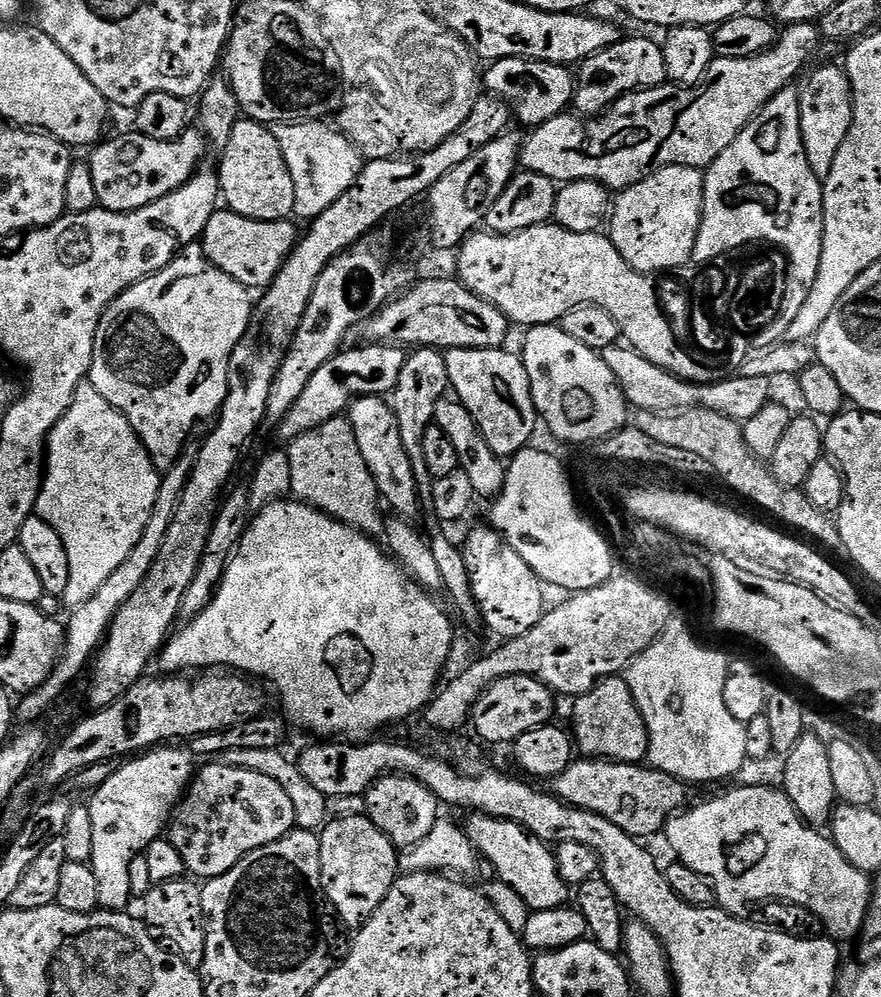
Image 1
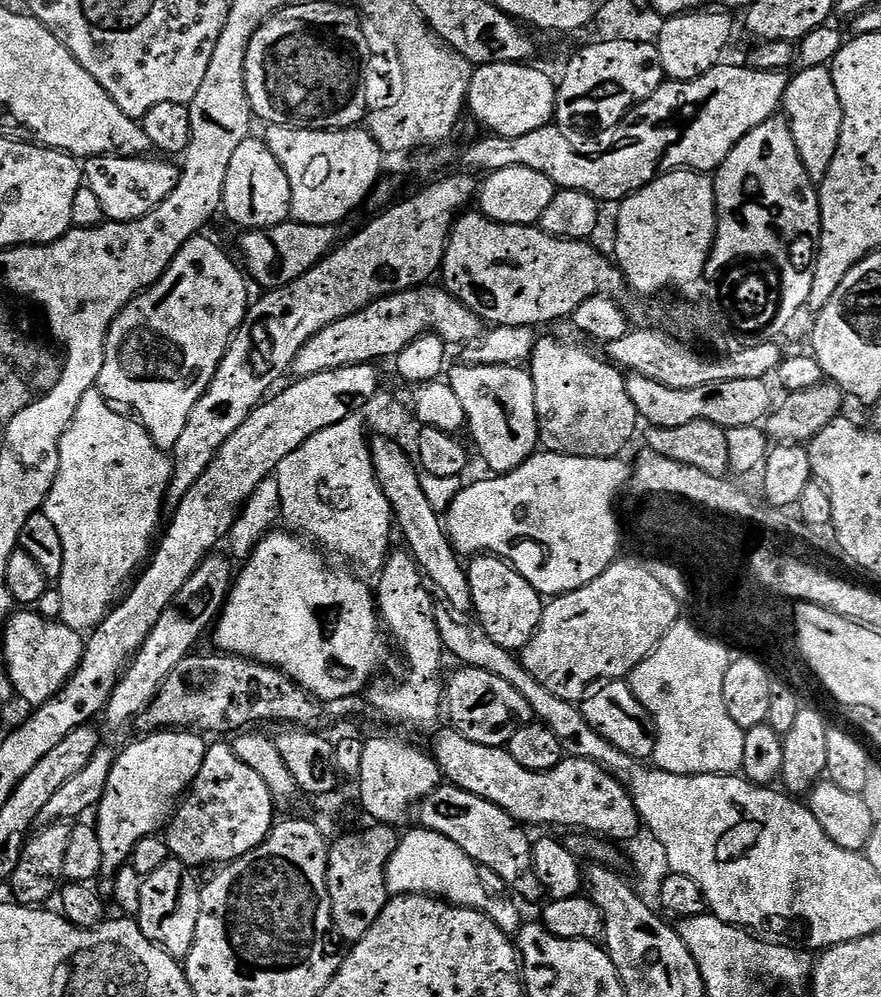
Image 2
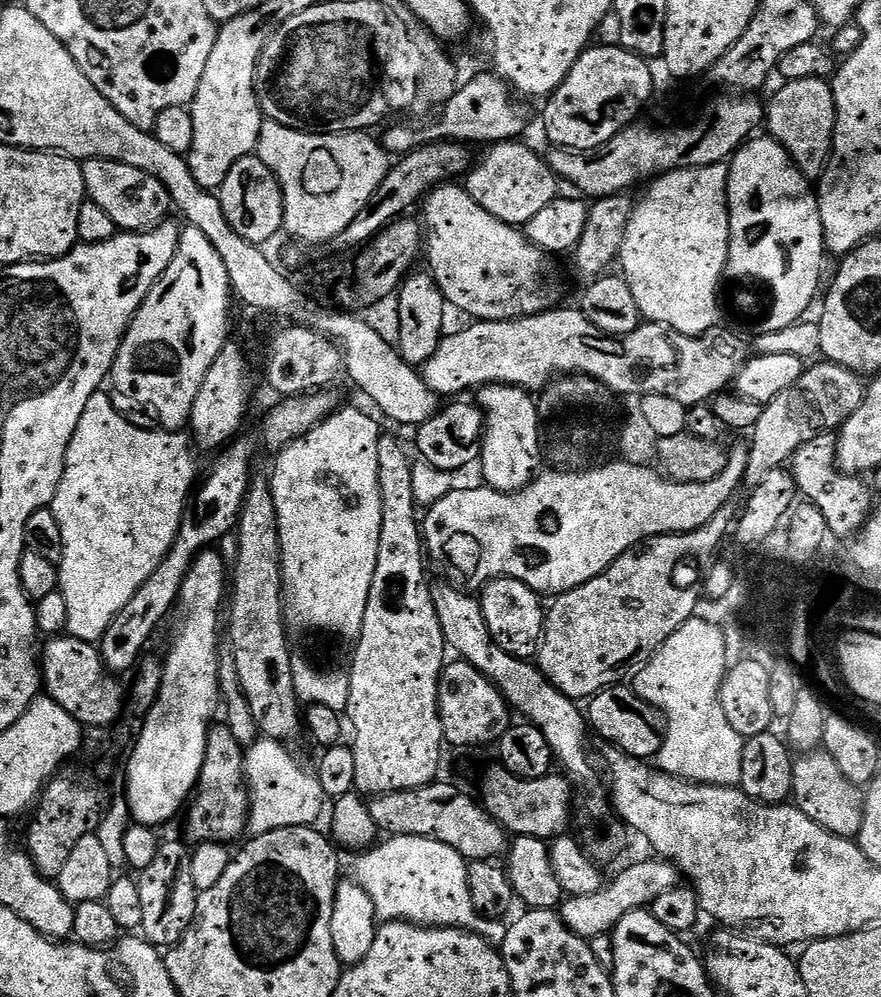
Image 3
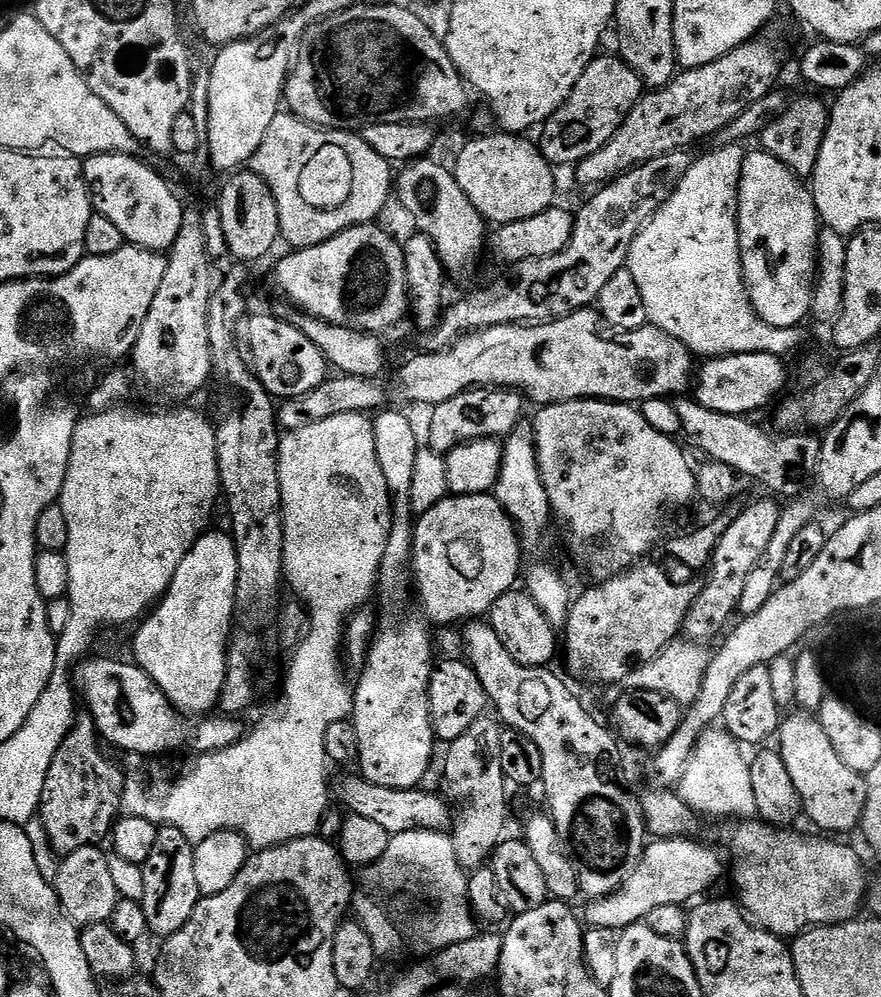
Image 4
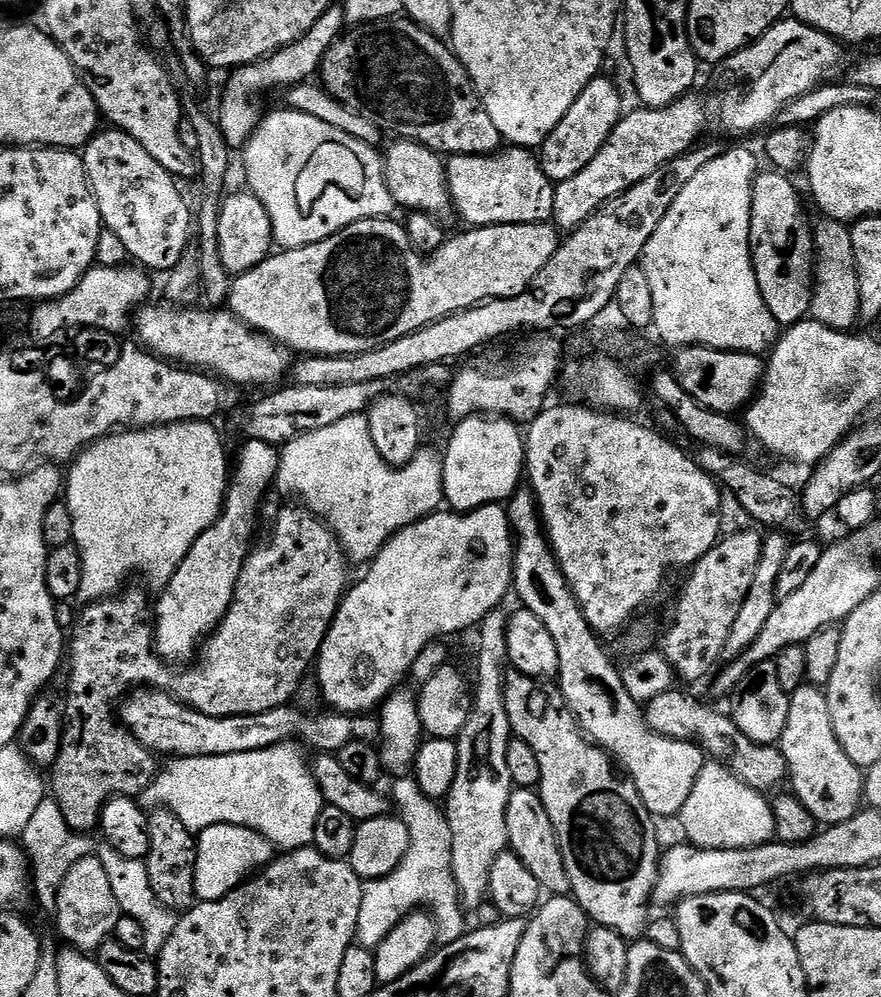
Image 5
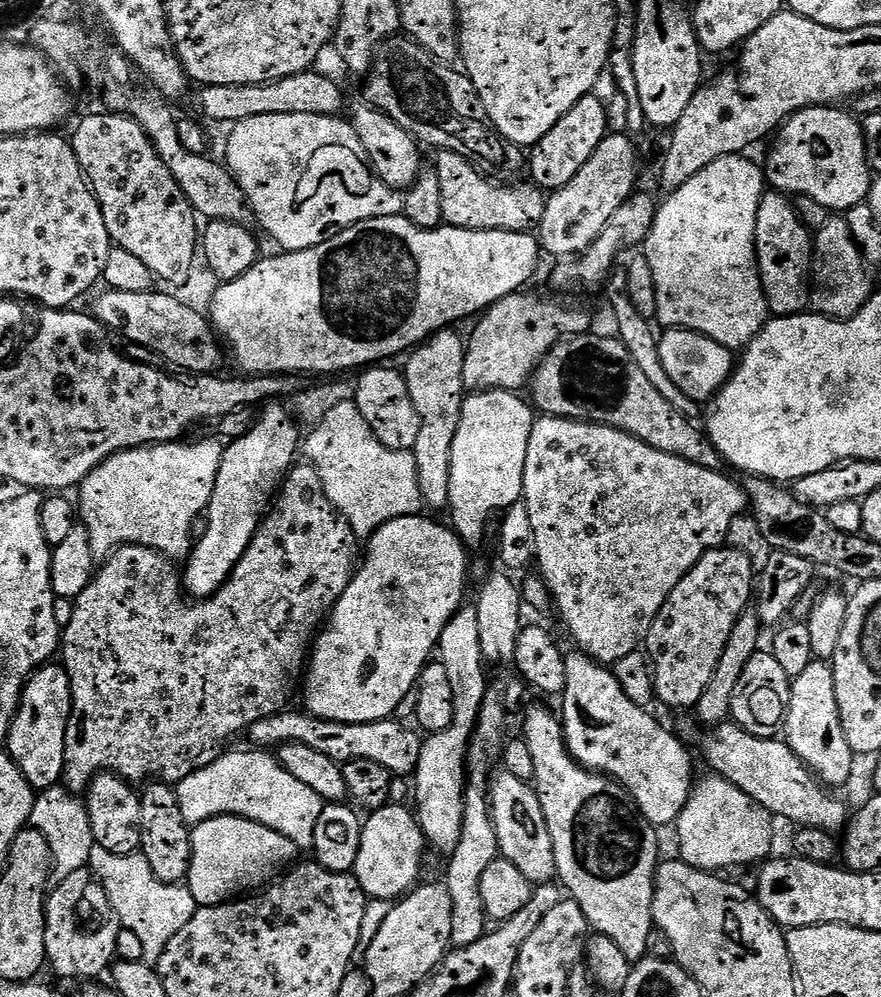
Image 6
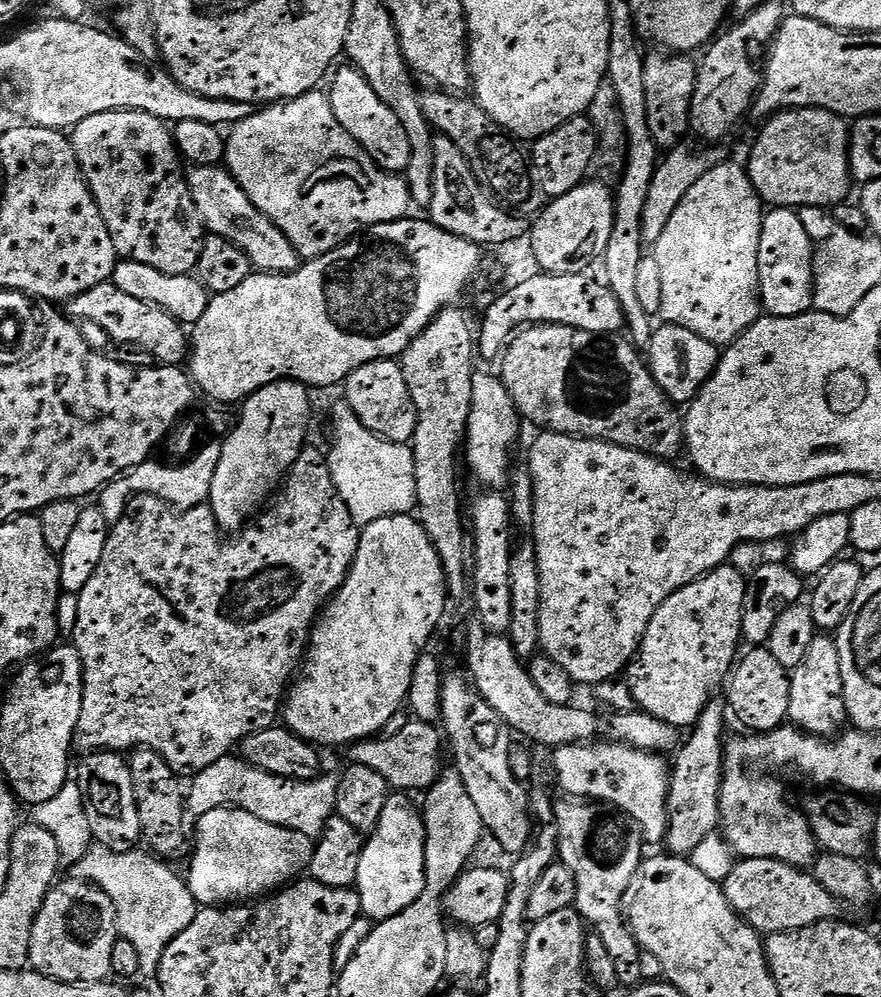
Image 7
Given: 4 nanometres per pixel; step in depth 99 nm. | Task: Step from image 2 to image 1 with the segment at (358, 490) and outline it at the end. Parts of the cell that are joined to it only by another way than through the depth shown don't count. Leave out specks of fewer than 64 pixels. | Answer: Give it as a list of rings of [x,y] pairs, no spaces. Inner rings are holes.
[[[337,418],[319,424],[314,430],[291,441],[286,451],[290,458],[291,495],[295,499],[303,500],[312,508],[357,528],[359,532],[376,534],[376,531],[381,531],[380,494],[376,491],[374,478],[358,450],[354,430],[347,419]]]

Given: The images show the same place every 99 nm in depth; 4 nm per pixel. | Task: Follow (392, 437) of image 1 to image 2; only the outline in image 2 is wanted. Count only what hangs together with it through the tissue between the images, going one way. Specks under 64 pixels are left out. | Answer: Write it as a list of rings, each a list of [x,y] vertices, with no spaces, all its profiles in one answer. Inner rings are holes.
[[[373,435],[370,440],[372,465],[380,483],[380,489],[392,507],[392,518],[395,527],[404,535],[407,551],[424,573],[427,583],[438,593],[439,599],[457,614],[468,614],[473,611],[470,594],[470,578],[467,567],[452,547],[448,537],[448,529],[441,513],[430,506],[430,498],[426,498],[426,490],[420,481],[421,473],[417,465],[405,454],[393,440],[380,435]]]

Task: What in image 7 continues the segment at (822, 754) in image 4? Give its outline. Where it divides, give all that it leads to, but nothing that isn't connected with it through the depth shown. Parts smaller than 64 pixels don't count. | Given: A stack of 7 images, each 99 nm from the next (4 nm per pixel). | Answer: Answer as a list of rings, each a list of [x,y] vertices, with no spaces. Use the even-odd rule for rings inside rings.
[[[817,634],[814,642],[810,642],[806,658],[802,658],[802,666],[791,669],[790,679],[792,685],[788,720],[809,736],[835,737],[848,720],[842,690],[842,662],[838,662],[838,646],[835,639],[828,634]]]

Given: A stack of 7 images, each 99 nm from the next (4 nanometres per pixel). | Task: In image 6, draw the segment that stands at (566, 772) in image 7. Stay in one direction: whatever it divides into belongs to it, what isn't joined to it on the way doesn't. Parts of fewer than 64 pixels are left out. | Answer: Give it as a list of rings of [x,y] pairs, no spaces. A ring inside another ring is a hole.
[[[579,650],[569,651],[566,662],[566,686],[562,693],[564,705],[558,708],[562,717],[564,741],[568,752],[584,768],[601,773],[621,784],[632,796],[640,810],[640,815],[653,826],[675,825],[682,814],[686,802],[692,797],[692,756],[684,749],[684,744],[676,736],[671,736],[650,713],[643,703],[626,698],[626,690],[618,682],[611,667],[598,663]]]

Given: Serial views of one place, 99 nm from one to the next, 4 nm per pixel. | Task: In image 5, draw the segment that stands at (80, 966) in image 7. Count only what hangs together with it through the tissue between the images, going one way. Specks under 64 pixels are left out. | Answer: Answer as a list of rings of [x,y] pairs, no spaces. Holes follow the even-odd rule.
[[[96,854],[90,855],[88,857],[82,858],[73,868],[70,870],[68,874],[66,874],[65,881],[62,882],[61,888],[57,892],[57,908],[54,913],[54,919],[56,919],[56,928],[60,931],[60,936],[64,939],[63,943],[65,945],[71,946],[85,954],[95,953],[105,942],[109,940],[109,938],[115,933],[116,927],[118,926],[118,922],[120,921],[122,915],[121,908],[118,902],[115,900],[115,890],[111,888],[110,878],[106,876],[106,869],[102,866],[102,862]]]

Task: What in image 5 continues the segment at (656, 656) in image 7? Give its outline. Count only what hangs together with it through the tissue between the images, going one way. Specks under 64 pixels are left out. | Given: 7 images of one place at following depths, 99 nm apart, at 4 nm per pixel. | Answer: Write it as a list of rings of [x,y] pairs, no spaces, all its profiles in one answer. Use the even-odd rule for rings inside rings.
[[[739,532],[724,536],[697,564],[691,565],[662,645],[664,657],[679,679],[681,676],[684,680],[700,680],[712,667],[717,667],[716,659],[724,656],[726,638],[730,638],[730,626],[734,626],[734,618],[738,618],[738,610],[742,610],[742,602],[750,594],[763,549],[761,533]]]

